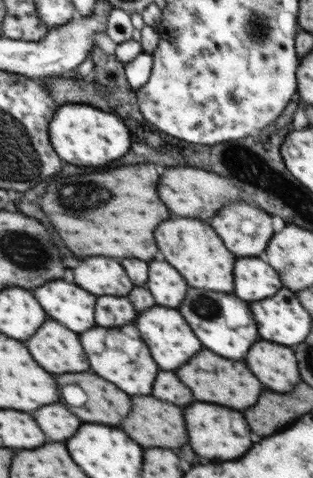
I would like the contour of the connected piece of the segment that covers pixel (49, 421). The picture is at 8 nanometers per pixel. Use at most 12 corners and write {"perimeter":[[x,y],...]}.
{"perimeter":[[61,404],[35,412],[53,442],[65,442],[81,426]]}

